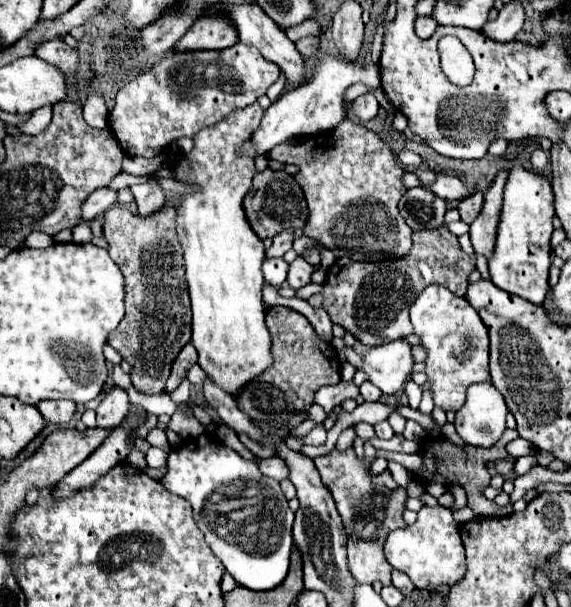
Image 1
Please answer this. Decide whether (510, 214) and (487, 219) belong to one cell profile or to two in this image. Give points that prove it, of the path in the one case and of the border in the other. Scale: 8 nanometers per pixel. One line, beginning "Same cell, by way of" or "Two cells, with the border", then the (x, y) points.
Two cells, with the border (488, 258), (493, 252), (497, 225), (504, 199), (504, 188), (510, 171)

